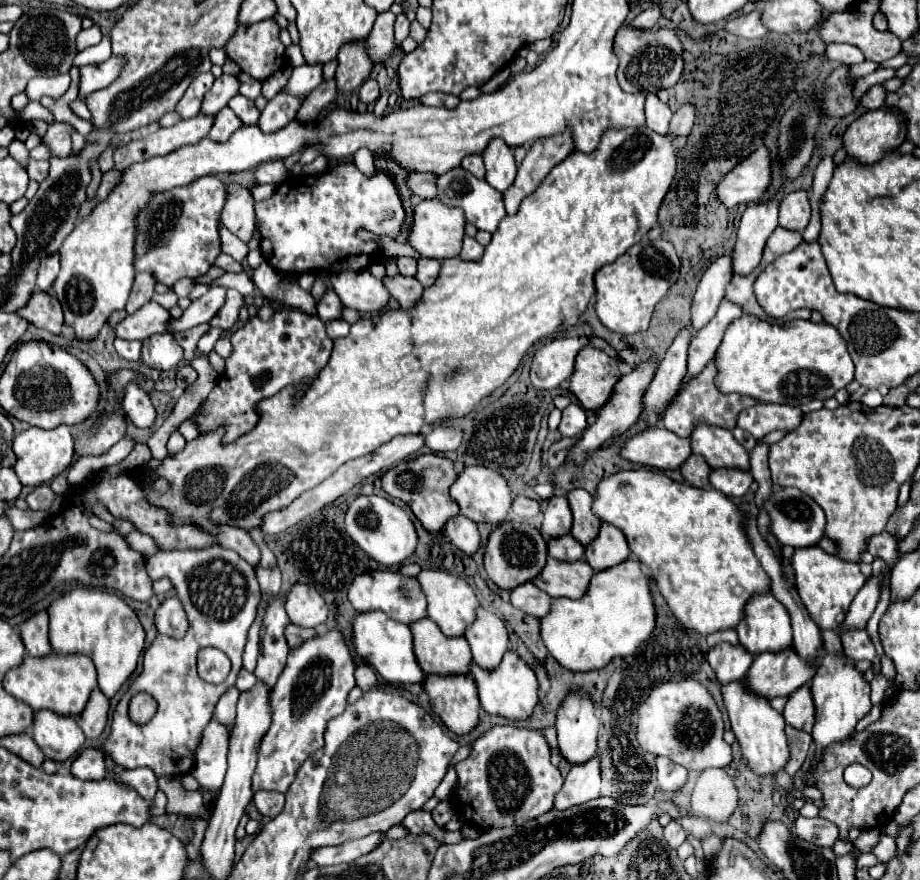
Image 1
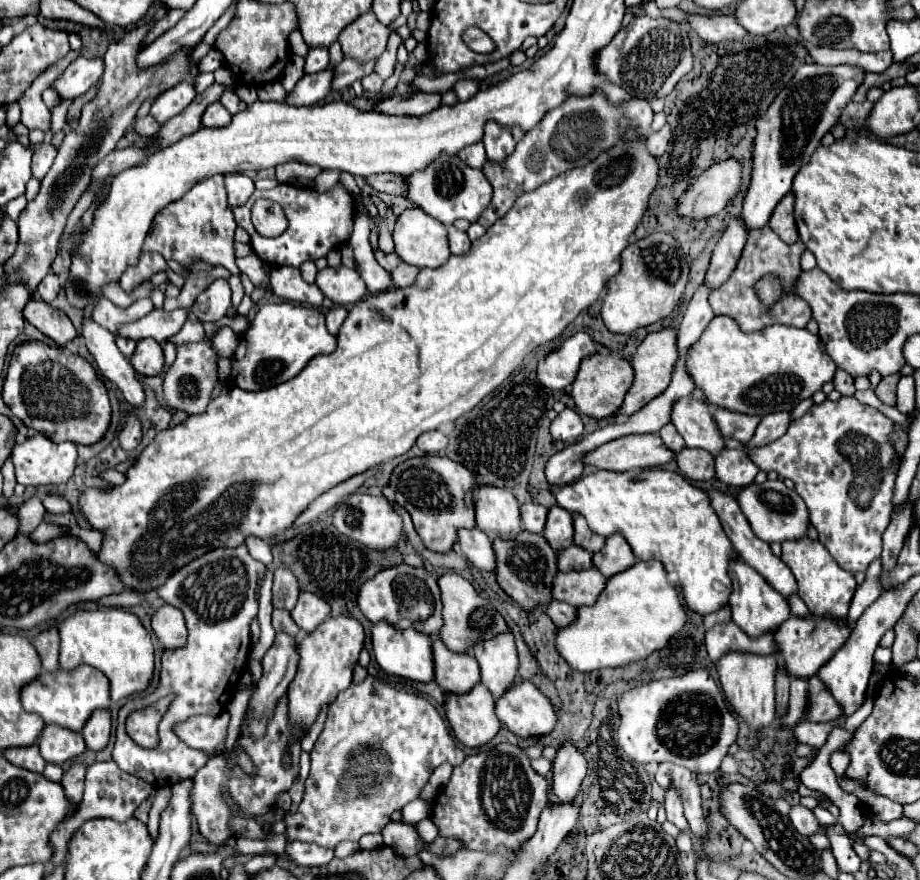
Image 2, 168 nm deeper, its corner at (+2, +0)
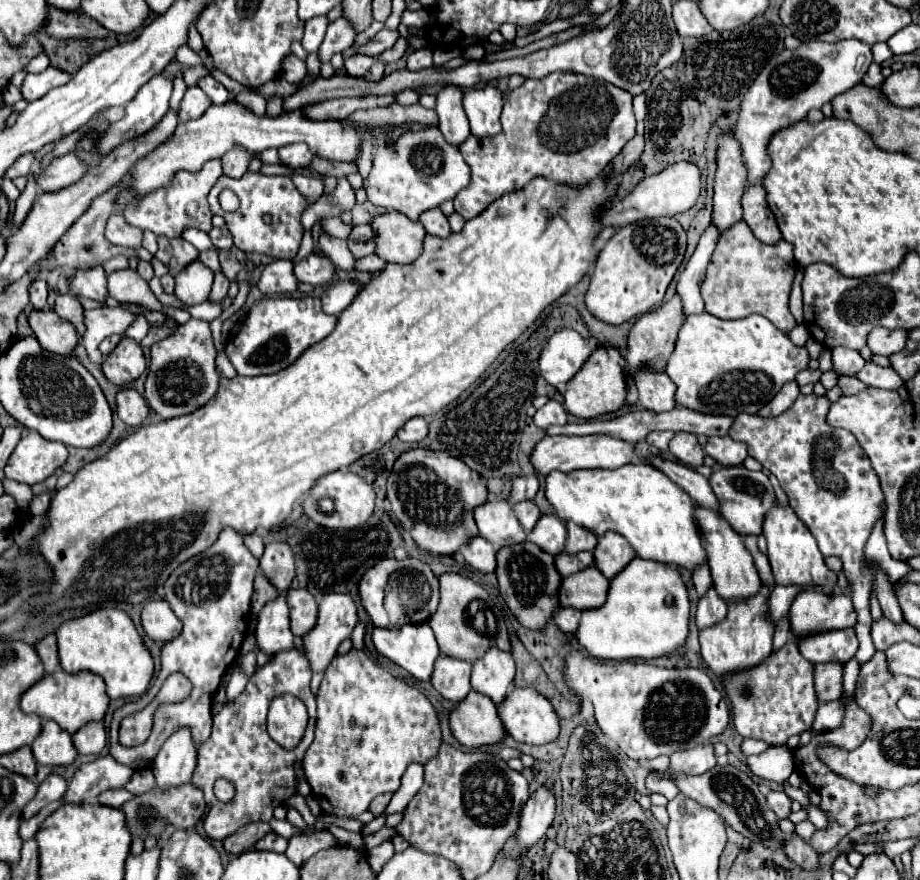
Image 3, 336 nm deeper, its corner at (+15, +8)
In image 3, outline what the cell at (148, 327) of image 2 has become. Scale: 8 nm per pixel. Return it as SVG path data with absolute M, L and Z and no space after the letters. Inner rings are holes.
M101 307L101 309L85 311L87 331L83 337L83 345L87 349L89 359L101 366L105 358L99 351L101 341L113 333L125 335L127 327L135 319L137 319L137 315L133 315L131 311L127 311L123 307Z

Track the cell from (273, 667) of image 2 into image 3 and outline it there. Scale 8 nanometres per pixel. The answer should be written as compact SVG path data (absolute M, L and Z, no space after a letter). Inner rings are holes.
M281 593L273 603L267 603L257 615L257 649L269 657L289 651L295 647L295 637L289 629L289 609L285 603L285 593Z

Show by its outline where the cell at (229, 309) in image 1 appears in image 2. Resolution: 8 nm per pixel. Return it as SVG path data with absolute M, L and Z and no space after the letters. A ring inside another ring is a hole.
M226 279L212 281L194 301L192 313L204 321L220 321L230 307L230 285Z

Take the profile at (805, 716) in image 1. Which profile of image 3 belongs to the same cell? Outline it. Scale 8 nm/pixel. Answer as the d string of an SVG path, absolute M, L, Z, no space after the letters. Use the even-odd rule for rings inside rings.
M839 663L815 665L813 679L819 701L827 703L841 697L841 677L843 677L843 667Z

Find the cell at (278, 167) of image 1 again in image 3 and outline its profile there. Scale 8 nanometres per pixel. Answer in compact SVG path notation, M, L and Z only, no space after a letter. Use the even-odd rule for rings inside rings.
M293 143L279 149L279 159L287 167L309 167L309 163L313 161L313 153L309 151L309 147L305 147L305 143Z

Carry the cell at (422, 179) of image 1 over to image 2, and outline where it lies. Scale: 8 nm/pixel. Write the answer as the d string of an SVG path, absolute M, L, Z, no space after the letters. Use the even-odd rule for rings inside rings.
M382 173L382 175L370 175L364 177L366 185L372 187L374 191L382 191L382 193L392 193L392 195L402 195L402 191L406 191L406 185L400 181L400 177L392 175L392 173Z

